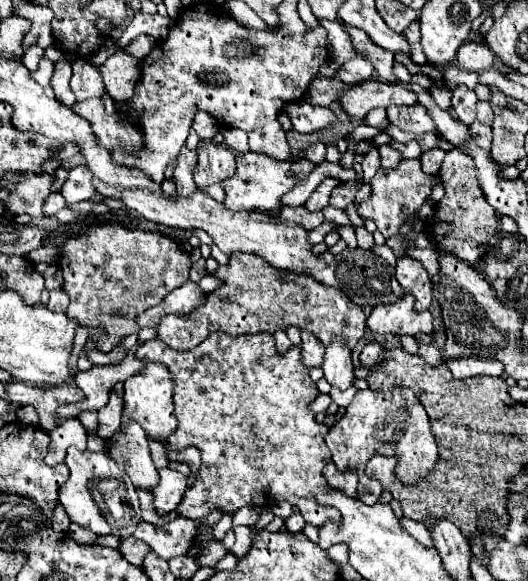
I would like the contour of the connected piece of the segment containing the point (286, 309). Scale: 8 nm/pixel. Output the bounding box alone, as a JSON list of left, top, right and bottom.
[157,253,365,351]

